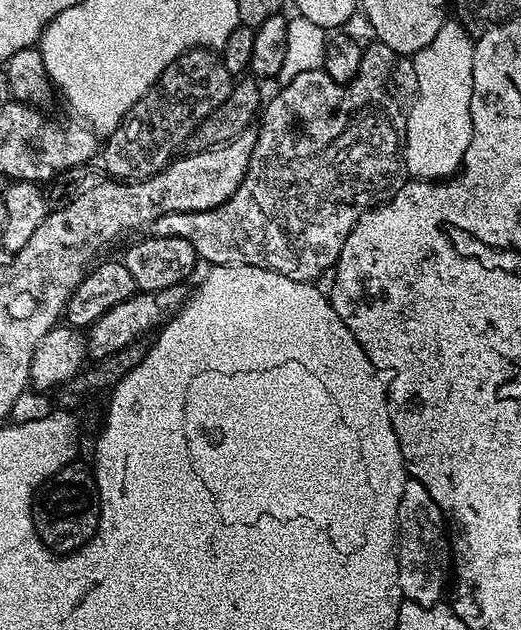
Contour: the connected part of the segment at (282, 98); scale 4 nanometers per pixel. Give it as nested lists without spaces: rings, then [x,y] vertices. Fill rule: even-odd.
[[[372,41],[372,44],[367,44],[367,46],[364,47],[364,56],[360,59],[358,73],[362,73],[362,75],[364,75],[364,83],[362,83],[364,93],[362,93],[360,97],[364,97],[364,95],[372,95],[372,91],[374,91],[376,95],[374,95],[374,97],[370,97],[370,101],[368,101],[368,103],[364,103],[364,105],[360,105],[360,107],[352,109],[352,113],[354,113],[354,115],[352,115],[352,117],[348,117],[348,119],[350,119],[350,121],[348,121],[348,157],[350,157],[352,161],[346,161],[346,167],[340,167],[340,161],[334,161],[334,167],[316,167],[316,165],[318,165],[318,163],[316,163],[316,157],[314,157],[314,167],[298,167],[298,165],[296,165],[296,161],[298,161],[298,159],[302,159],[302,157],[304,157],[304,153],[306,153],[306,151],[312,151],[312,149],[304,149],[304,147],[306,147],[304,143],[294,147],[294,145],[290,145],[292,141],[288,141],[288,139],[286,139],[286,141],[278,139],[278,137],[280,137],[280,133],[278,133],[278,131],[276,131],[276,135],[270,135],[270,115],[276,115],[276,121],[280,121],[278,113],[286,113],[286,115],[290,115],[290,117],[310,117],[310,121],[312,121],[312,125],[314,125],[314,131],[318,131],[318,127],[324,127],[324,121],[330,121],[330,115],[332,115],[332,121],[336,123],[336,113],[338,113],[338,111],[334,111],[334,109],[332,109],[334,105],[322,105],[322,103],[340,103],[340,99],[342,99],[342,103],[344,103],[344,99],[346,99],[346,101],[350,101],[350,84],[342,84],[338,81],[334,81],[331,77],[329,77],[327,71],[321,69],[318,71],[311,71],[310,73],[298,73],[298,77],[294,77],[294,81],[283,84],[283,86],[279,88],[281,91],[278,92],[272,100],[267,100],[266,106],[263,108],[262,114],[258,119],[256,144],[252,150],[248,171],[244,173],[242,185],[238,185],[238,189],[234,193],[234,197],[230,197],[225,203],[218,205],[215,209],[213,209],[213,211],[166,213],[162,217],[158,217],[152,224],[150,224],[151,234],[157,235],[158,237],[182,237],[182,241],[190,241],[190,245],[194,245],[197,256],[199,256],[203,262],[205,259],[205,261],[208,262],[208,265],[215,265],[217,267],[225,267],[231,263],[234,265],[254,265],[255,267],[270,269],[274,273],[290,277],[299,283],[312,283],[313,281],[316,281],[316,278],[318,278],[323,271],[331,272],[333,268],[335,268],[336,261],[342,253],[342,245],[346,241],[346,237],[350,233],[350,229],[354,229],[356,222],[358,222],[358,220],[360,220],[367,211],[372,210],[373,207],[380,207],[388,199],[392,199],[396,190],[406,181],[406,172],[404,170],[404,134],[406,133],[408,108],[411,107],[412,101],[416,97],[416,74],[414,73],[414,65],[412,64],[412,60],[409,56],[399,55],[399,53],[394,49],[390,49],[390,45],[386,45],[385,43],[379,41]],[[343,87],[346,89],[346,97],[344,97],[342,93],[338,93],[338,91],[340,91]]]

